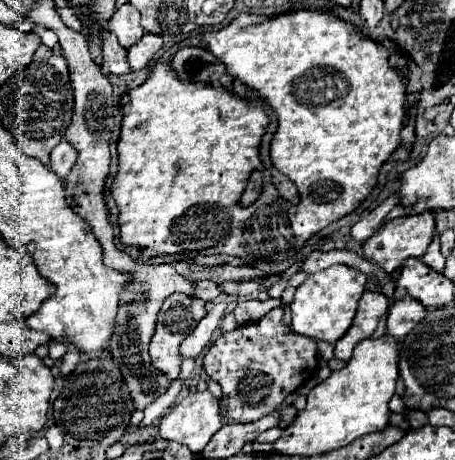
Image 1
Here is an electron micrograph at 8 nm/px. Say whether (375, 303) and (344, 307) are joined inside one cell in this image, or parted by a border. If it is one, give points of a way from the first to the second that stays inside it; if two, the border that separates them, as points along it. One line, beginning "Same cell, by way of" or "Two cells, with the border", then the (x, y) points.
Two cells, with the border (334, 345), (351, 327), (359, 300), (366, 291)

